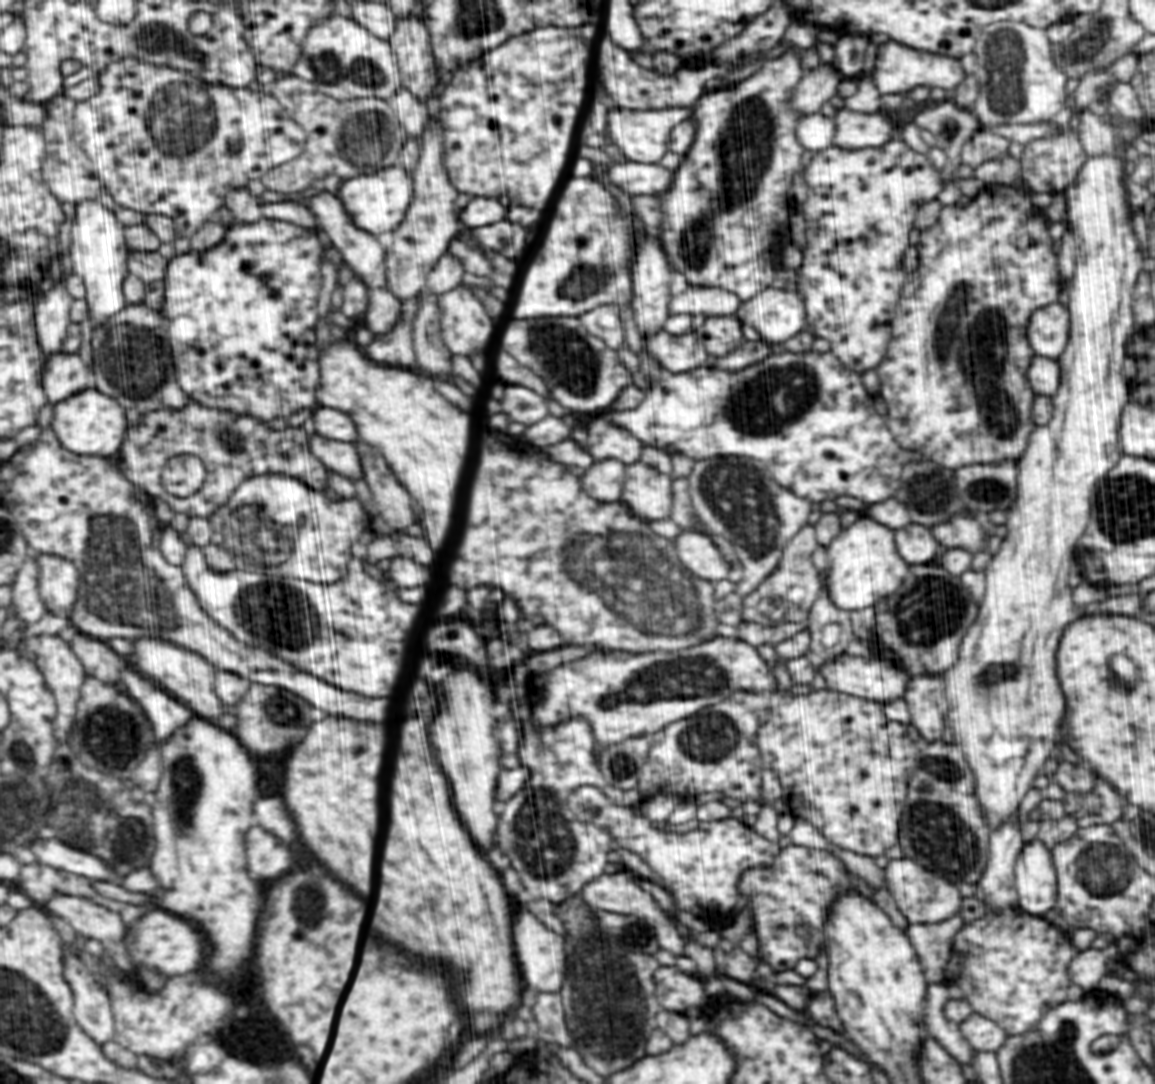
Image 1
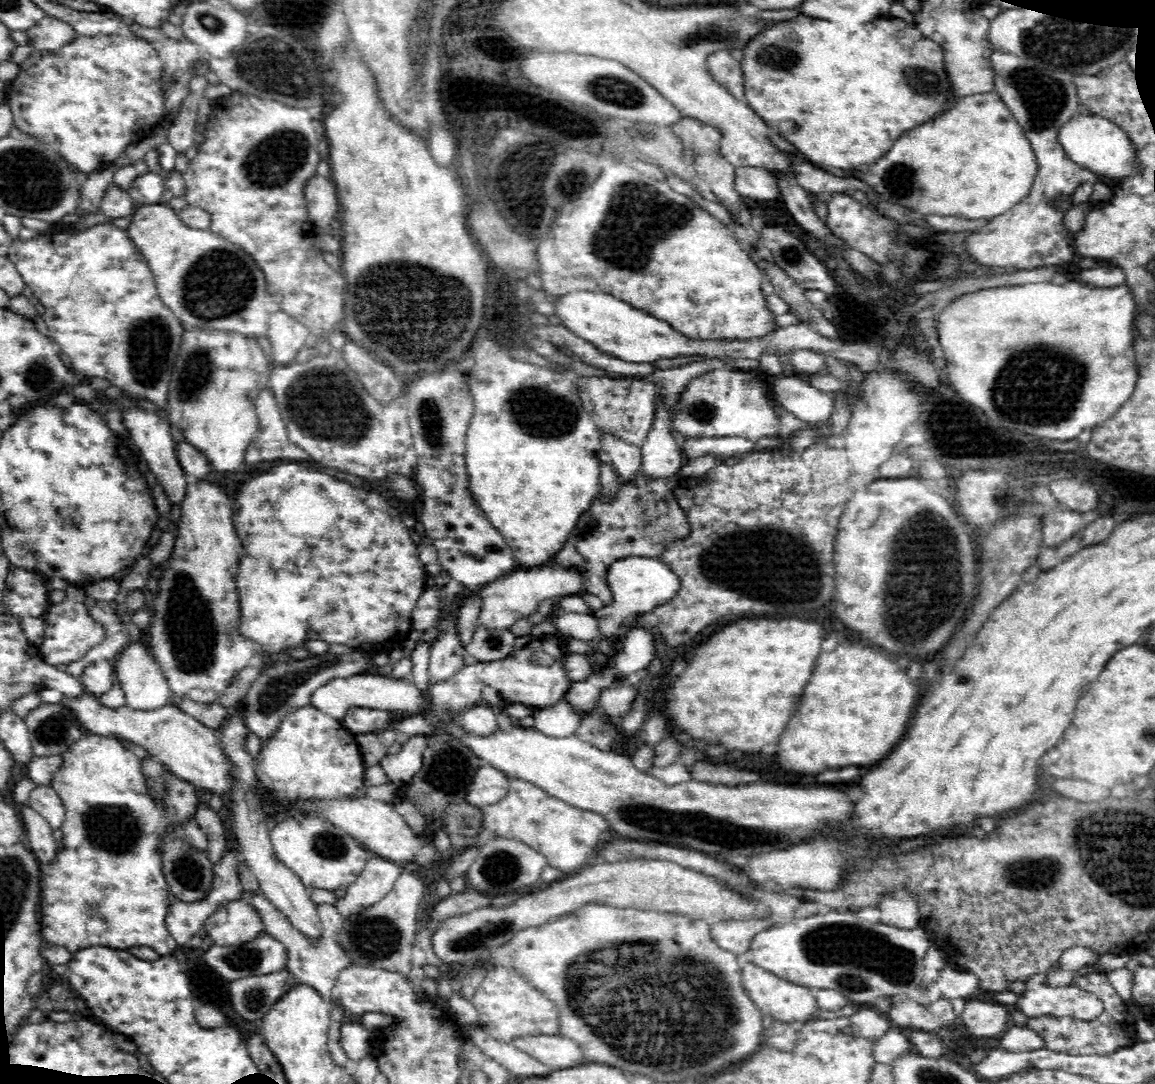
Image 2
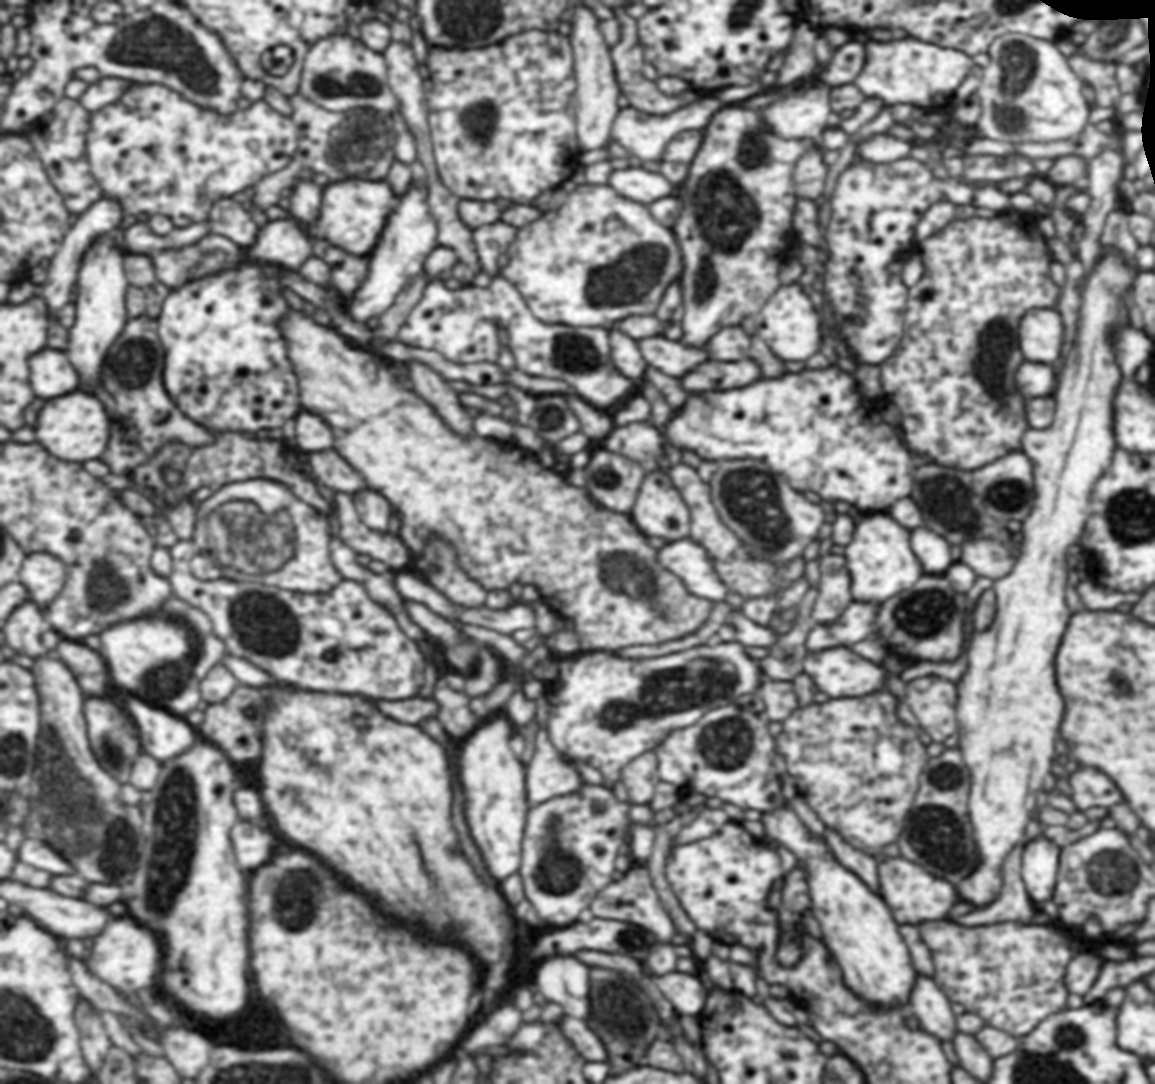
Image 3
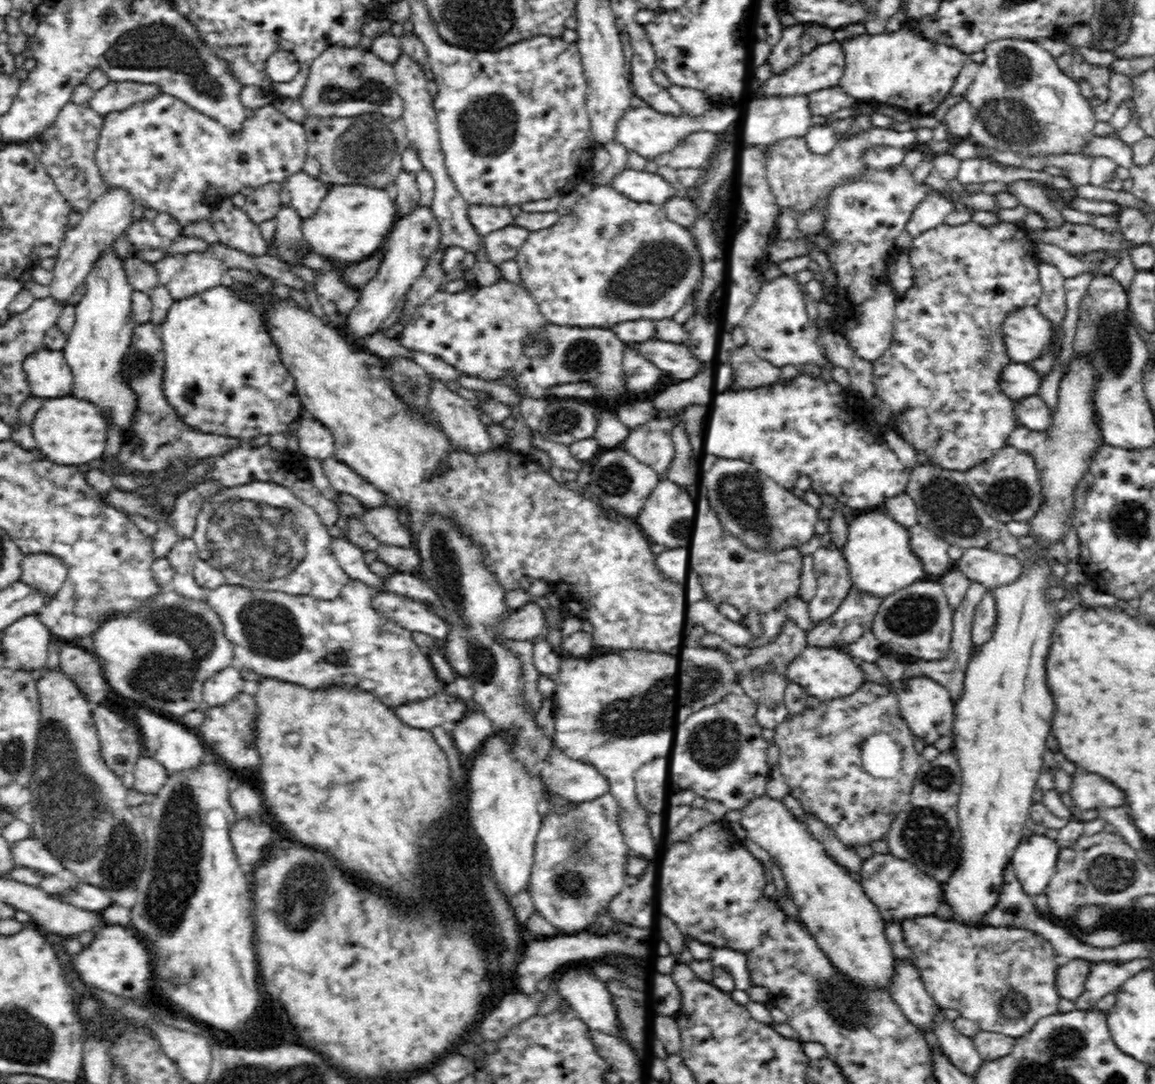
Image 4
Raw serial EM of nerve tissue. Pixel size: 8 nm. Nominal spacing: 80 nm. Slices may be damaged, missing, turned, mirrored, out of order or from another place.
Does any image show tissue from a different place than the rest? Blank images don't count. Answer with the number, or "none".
2

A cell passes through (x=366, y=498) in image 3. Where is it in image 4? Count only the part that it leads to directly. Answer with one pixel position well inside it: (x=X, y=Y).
(x=383, y=520)

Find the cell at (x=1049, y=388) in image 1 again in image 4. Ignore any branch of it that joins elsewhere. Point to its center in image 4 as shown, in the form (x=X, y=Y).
(x=1019, y=381)

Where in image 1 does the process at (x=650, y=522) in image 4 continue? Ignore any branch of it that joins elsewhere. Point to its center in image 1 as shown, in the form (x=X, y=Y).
(x=647, y=490)

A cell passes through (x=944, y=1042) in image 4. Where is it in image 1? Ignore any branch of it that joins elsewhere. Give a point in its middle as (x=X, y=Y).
(x=988, y=1072)

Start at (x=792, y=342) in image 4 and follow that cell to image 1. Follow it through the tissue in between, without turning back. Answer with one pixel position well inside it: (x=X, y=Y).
(x=777, y=314)

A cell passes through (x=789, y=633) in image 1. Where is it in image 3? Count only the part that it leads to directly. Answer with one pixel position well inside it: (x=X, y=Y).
(x=752, y=635)

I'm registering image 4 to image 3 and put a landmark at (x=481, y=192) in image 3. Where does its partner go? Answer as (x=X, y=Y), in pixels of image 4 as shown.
(x=488, y=193)

